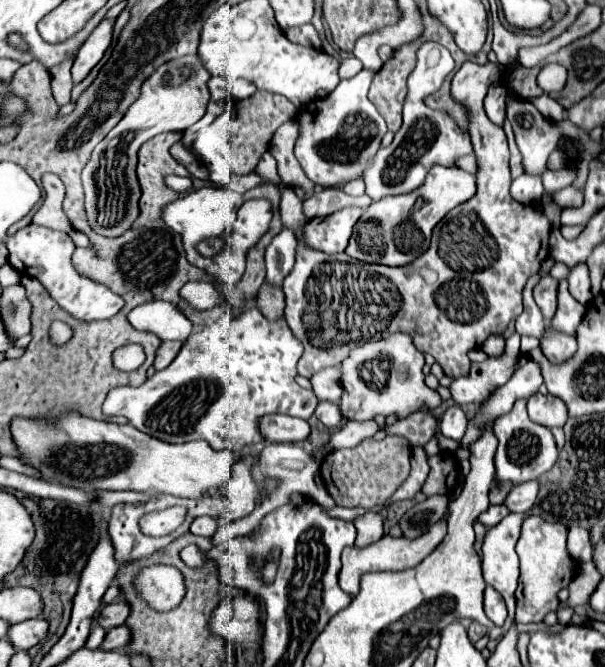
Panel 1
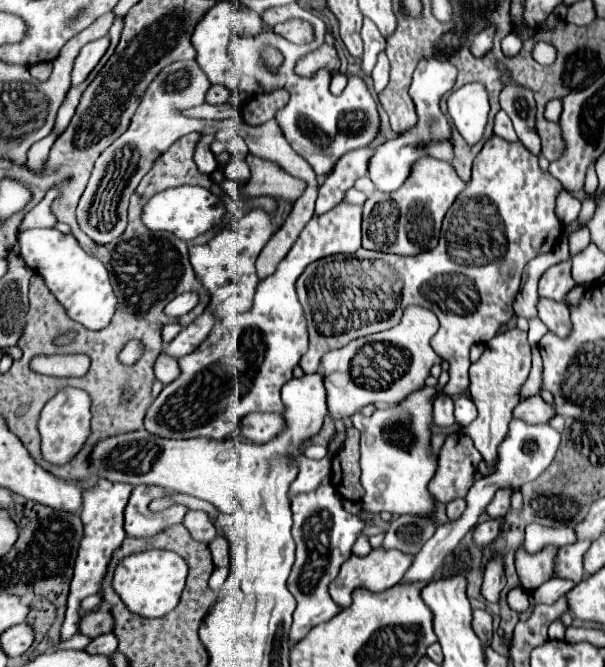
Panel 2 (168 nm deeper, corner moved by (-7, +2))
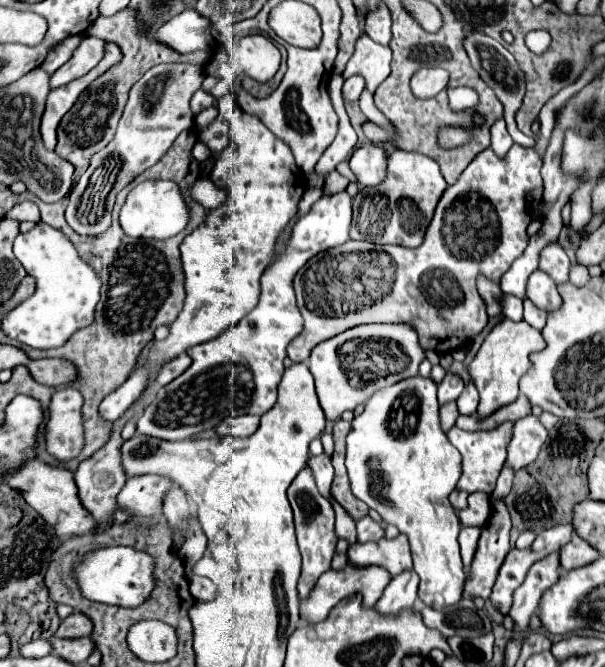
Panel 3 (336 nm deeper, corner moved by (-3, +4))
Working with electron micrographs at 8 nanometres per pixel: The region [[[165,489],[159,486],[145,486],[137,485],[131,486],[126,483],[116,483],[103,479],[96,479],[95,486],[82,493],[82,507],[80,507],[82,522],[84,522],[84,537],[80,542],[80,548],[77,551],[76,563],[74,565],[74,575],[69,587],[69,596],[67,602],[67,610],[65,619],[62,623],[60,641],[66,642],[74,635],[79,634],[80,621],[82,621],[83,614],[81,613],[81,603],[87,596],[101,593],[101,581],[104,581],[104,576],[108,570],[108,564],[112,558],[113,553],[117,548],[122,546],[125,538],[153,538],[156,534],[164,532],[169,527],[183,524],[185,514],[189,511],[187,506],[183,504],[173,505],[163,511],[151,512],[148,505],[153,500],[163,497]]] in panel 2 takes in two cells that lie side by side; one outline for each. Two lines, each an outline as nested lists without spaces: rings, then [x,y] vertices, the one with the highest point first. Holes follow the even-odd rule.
[[[96,479],[95,486],[82,493],[80,511],[84,522],[84,537],[77,551],[74,575],[69,587],[67,610],[60,636],[62,643],[79,634],[80,621],[83,617],[81,603],[87,596],[101,593],[101,581],[104,581],[112,555],[127,538],[124,530],[124,509],[132,490],[133,487],[130,484]]]
[[[133,486],[124,509],[124,530],[129,538],[153,538],[169,527],[183,524],[189,511],[183,504],[173,505],[163,511],[151,512],[148,505],[163,497],[165,489],[159,486]]]

